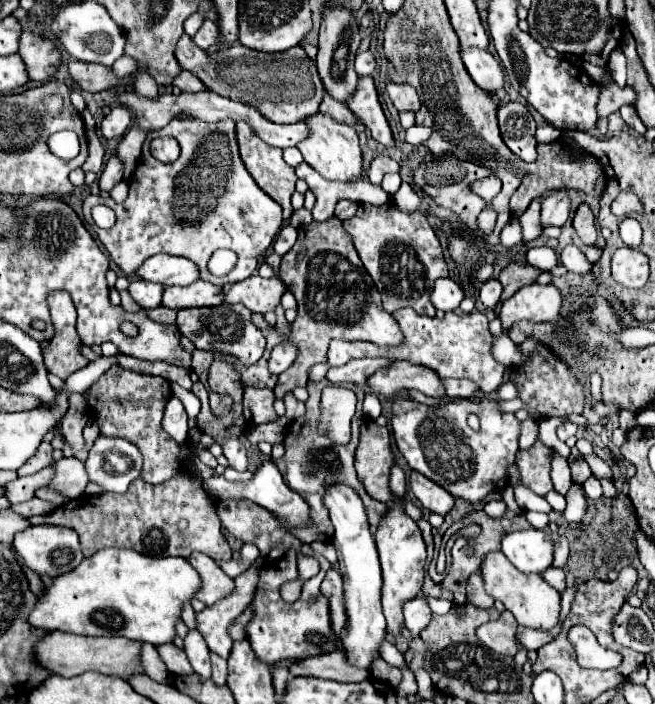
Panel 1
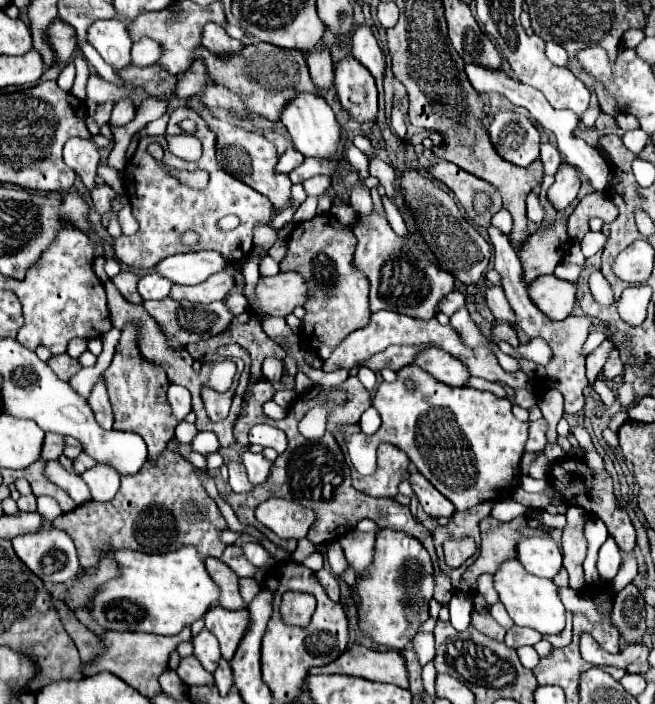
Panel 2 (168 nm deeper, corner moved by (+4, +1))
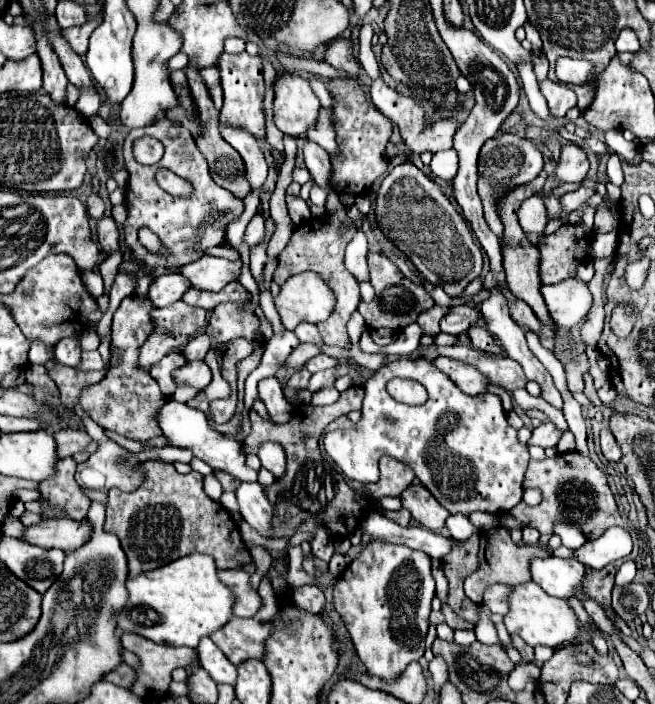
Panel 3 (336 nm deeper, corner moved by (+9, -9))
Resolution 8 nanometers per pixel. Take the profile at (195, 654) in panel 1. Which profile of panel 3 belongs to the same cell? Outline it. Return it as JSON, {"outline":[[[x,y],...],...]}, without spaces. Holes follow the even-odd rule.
{"outline":[[[208,636],[204,640],[200,640],[196,652],[198,652],[200,666],[210,674],[210,678],[214,682],[226,682],[226,684],[236,682],[236,666],[228,662],[228,658],[222,654],[222,650]]]}

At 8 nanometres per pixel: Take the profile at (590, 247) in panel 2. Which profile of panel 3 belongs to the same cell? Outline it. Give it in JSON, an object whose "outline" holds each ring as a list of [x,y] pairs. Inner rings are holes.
{"outline":[[[608,232],[608,234],[594,234],[592,238],[592,262],[602,260],[602,258],[612,258],[616,252],[616,232]]]}

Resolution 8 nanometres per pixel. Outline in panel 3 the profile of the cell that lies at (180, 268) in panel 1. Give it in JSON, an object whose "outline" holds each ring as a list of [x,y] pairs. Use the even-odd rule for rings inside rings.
{"outline":[[[202,256],[200,260],[186,264],[178,268],[178,272],[190,282],[190,288],[200,290],[222,290],[228,282],[240,276],[242,262],[230,262],[226,258],[214,258],[214,256]]]}

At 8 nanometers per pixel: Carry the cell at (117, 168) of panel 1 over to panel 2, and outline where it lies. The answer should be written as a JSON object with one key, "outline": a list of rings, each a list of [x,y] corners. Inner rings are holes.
{"outline":[[[109,184],[97,186],[97,190],[91,194],[93,206],[95,206],[95,210],[97,210],[103,218],[109,216],[109,212],[111,212],[111,202],[115,200],[115,196],[117,196],[117,194],[113,192],[113,188],[111,188]]]}

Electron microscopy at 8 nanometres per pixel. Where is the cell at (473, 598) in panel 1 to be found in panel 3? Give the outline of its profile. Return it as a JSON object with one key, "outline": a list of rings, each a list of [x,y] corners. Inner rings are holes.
{"outline":[[[490,584],[486,590],[484,590],[484,600],[482,604],[490,608],[492,614],[506,614],[508,612],[508,602],[506,602],[506,596],[510,594],[510,586],[504,586],[504,584]]]}

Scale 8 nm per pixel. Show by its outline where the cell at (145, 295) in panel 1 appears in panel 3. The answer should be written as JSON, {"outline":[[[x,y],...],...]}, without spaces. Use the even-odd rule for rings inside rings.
{"outline":[[[170,272],[170,274],[162,274],[158,276],[152,284],[150,290],[146,294],[146,298],[156,306],[156,308],[164,308],[168,304],[174,304],[176,300],[182,298],[182,294],[190,288],[190,284],[178,274],[178,272]]]}

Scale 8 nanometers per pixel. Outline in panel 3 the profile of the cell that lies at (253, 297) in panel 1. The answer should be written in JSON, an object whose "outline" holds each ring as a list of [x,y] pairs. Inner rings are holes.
{"outline":[[[314,272],[288,278],[274,298],[276,310],[286,330],[294,330],[300,322],[324,322],[334,308],[334,294]]]}

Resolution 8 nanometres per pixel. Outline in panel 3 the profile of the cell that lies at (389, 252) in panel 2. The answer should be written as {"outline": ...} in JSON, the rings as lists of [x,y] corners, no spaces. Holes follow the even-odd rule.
{"outline":[[[368,252],[368,268],[370,268],[370,282],[374,286],[374,300],[372,302],[360,302],[358,312],[364,316],[366,326],[370,326],[372,330],[388,326],[388,328],[396,328],[402,330],[408,324],[416,322],[416,318],[426,312],[428,308],[434,306],[434,300],[430,298],[430,294],[422,288],[412,284],[408,278],[402,276],[402,272],[380,252]]]}

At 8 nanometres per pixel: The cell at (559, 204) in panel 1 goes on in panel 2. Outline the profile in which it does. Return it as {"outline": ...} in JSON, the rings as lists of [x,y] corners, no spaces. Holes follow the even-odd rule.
{"outline":[[[561,162],[561,166],[559,166],[559,170],[555,174],[555,182],[549,188],[547,196],[551,198],[555,208],[561,212],[561,210],[565,210],[577,198],[579,186],[581,186],[579,170],[575,166],[567,164],[567,162]]]}

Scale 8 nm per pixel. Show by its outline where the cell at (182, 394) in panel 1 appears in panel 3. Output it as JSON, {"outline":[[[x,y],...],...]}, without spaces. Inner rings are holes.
{"outline":[[[168,400],[162,410],[160,410],[160,428],[164,432],[164,436],[168,438],[168,442],[172,446],[180,446],[180,448],[190,448],[194,452],[196,458],[204,460],[206,464],[210,464],[212,468],[220,468],[224,472],[228,472],[230,476],[234,476],[236,480],[240,482],[256,482],[256,476],[258,472],[248,468],[246,466],[246,456],[242,452],[242,446],[238,442],[234,442],[232,438],[224,438],[220,432],[212,430],[208,426],[208,418],[204,412],[200,410],[194,410],[186,404],[180,404],[180,402],[174,402],[174,400]]]}

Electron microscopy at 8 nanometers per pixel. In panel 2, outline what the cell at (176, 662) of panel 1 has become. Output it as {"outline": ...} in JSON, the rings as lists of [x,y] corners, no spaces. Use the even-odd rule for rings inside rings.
{"outline":[[[193,656],[183,658],[179,668],[177,668],[179,678],[187,684],[187,686],[215,686],[215,678],[211,672],[207,672],[201,662]]]}

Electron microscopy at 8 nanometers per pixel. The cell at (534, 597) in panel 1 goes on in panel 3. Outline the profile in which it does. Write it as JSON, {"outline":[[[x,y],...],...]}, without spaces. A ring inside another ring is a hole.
{"outline":[[[524,582],[512,588],[508,594],[508,614],[504,616],[504,624],[508,628],[510,636],[520,636],[528,646],[552,646],[560,648],[566,644],[572,644],[578,636],[578,618],[572,612],[572,608],[562,598],[554,598],[546,594],[538,584]]]}

